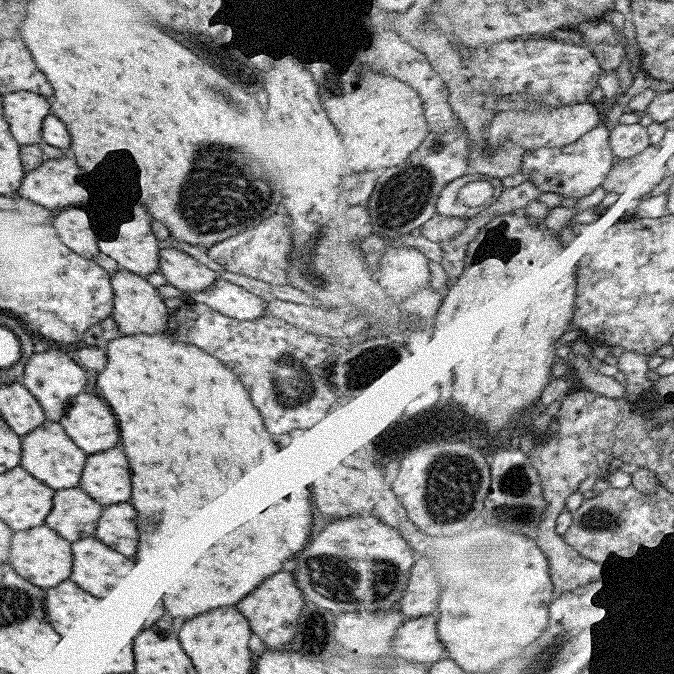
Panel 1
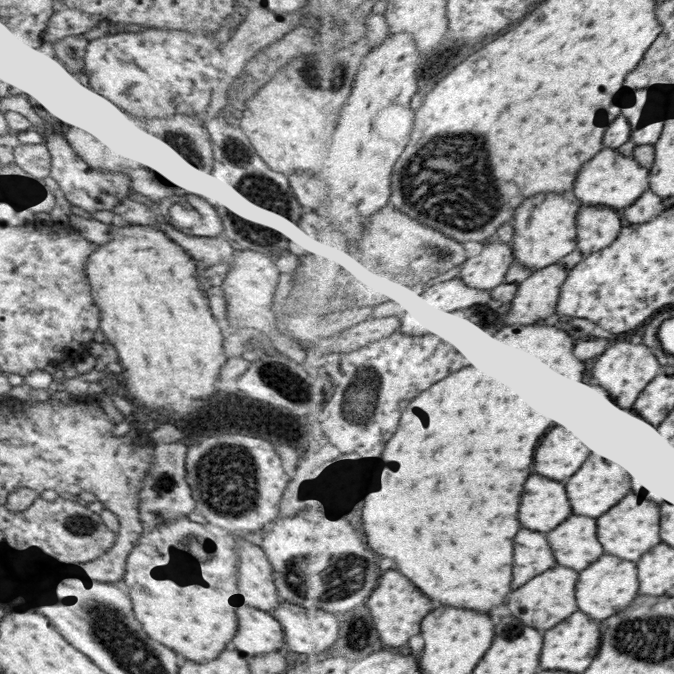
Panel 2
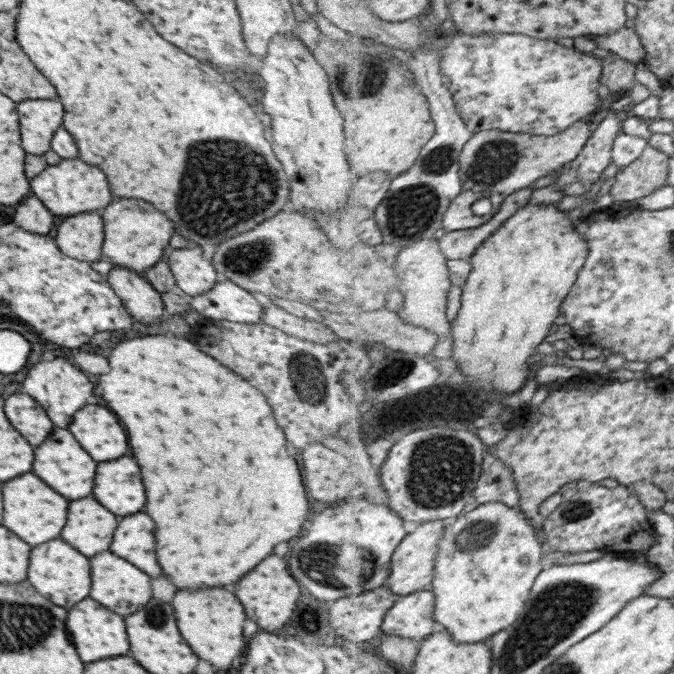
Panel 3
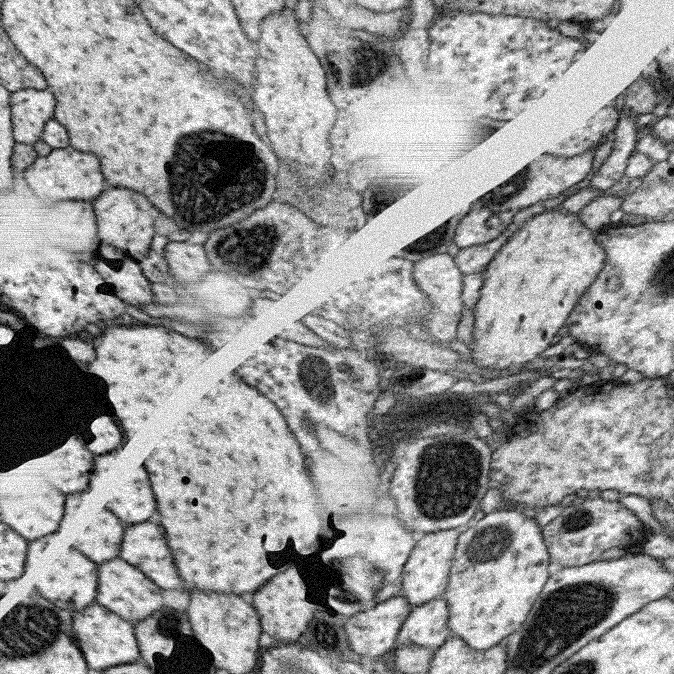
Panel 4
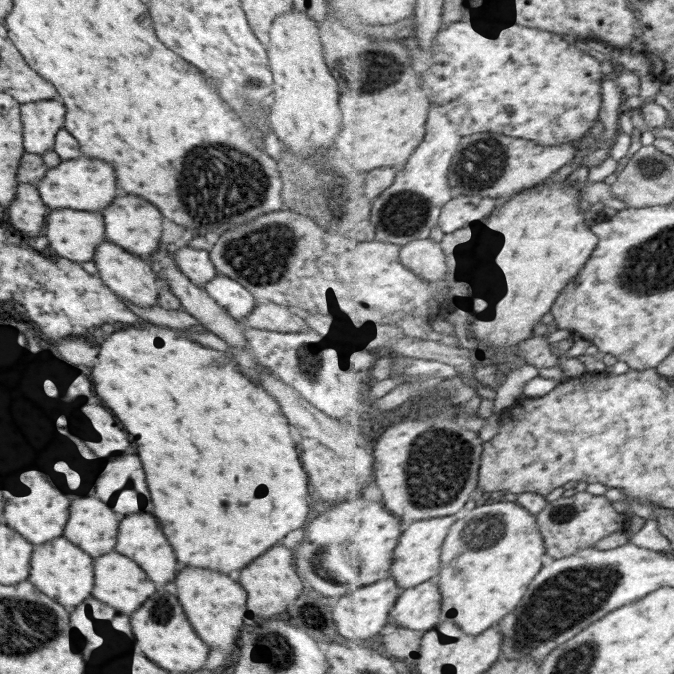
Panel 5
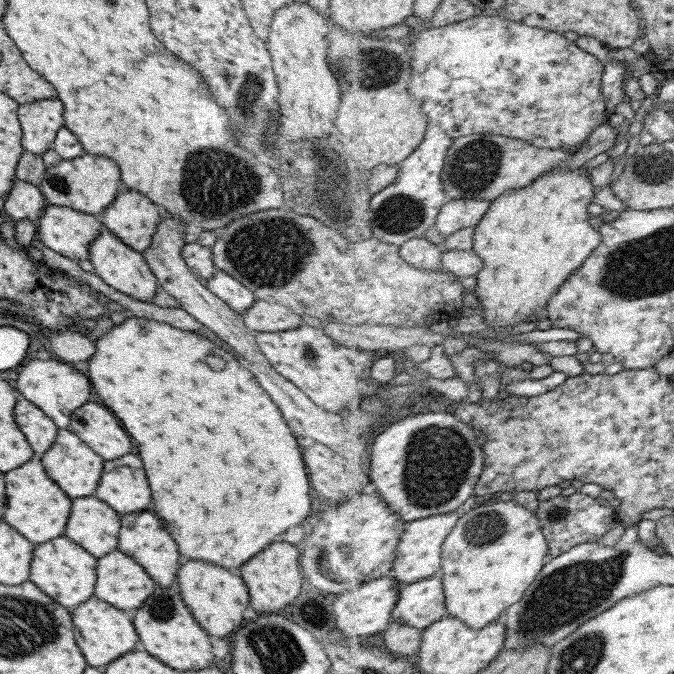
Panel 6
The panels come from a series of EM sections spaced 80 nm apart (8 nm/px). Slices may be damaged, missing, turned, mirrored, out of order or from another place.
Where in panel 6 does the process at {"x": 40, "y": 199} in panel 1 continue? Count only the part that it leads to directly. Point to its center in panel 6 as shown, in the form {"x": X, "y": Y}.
{"x": 88, "y": 185}

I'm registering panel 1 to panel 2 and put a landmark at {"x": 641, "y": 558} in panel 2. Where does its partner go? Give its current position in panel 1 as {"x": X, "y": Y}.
{"x": 9, "y": 528}

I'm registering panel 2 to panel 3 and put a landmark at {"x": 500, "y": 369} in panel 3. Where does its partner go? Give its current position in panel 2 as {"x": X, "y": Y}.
{"x": 167, "y": 378}

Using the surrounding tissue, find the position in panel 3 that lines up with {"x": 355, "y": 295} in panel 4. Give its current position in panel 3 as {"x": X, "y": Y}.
{"x": 344, "y": 283}

